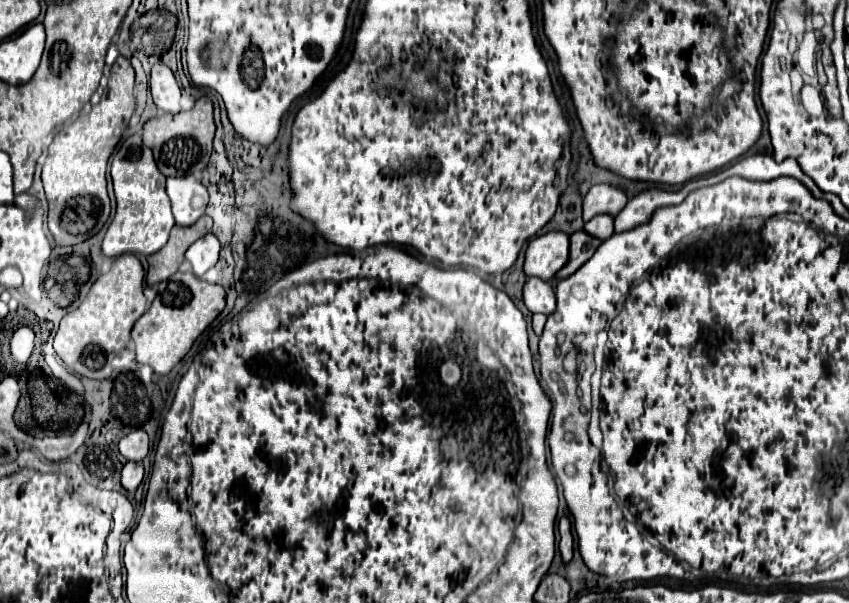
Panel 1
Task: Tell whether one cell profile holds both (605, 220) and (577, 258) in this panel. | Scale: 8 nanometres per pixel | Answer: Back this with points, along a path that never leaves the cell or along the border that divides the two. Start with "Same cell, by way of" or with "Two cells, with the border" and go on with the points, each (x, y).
Two cells, with the border (583, 230), (586, 233), (588, 233), (588, 235), (592, 235), (592, 237), (597, 237), (598, 239), (601, 239), (603, 242)

